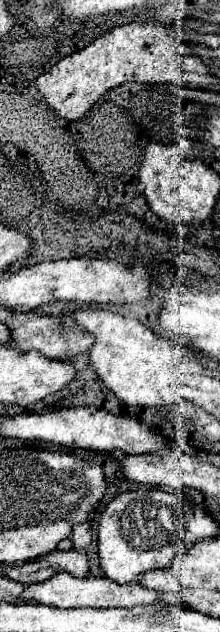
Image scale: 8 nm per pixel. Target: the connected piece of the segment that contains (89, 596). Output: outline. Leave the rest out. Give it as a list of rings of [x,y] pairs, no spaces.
[[[67,572],[53,576],[51,580],[45,580],[41,584],[29,584],[27,590],[23,592],[23,598],[27,602],[33,604],[47,604],[47,606],[55,606],[55,608],[81,608],[81,606],[89,606],[89,608],[133,608],[133,606],[151,606],[159,602],[159,592],[145,588],[137,582],[131,584],[117,584],[111,582],[109,578],[101,578],[101,576],[89,576],[89,578],[75,578]]]

